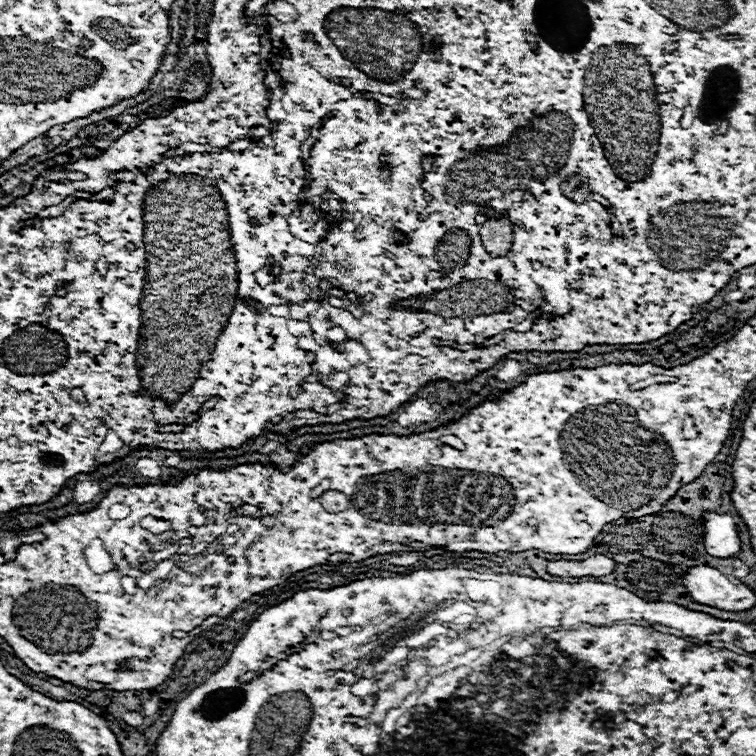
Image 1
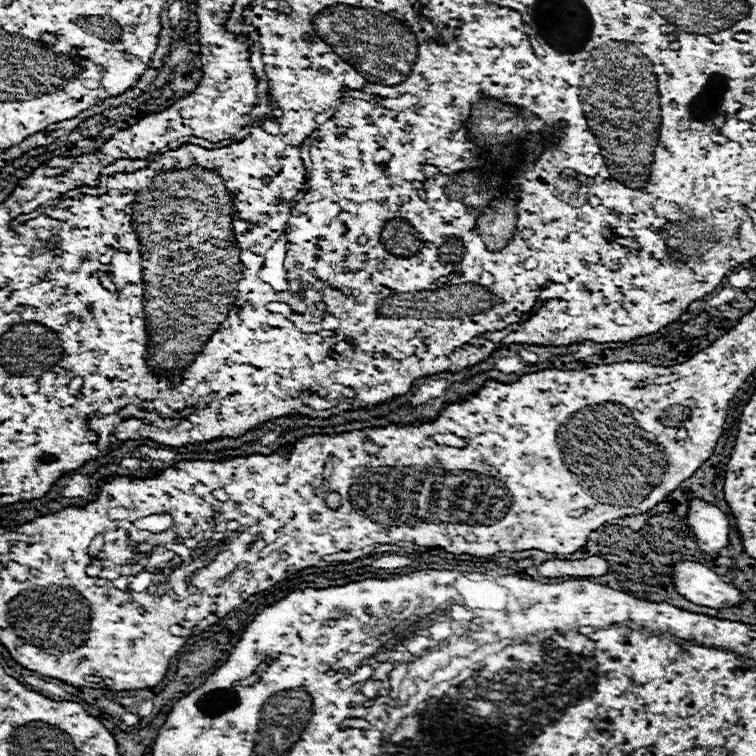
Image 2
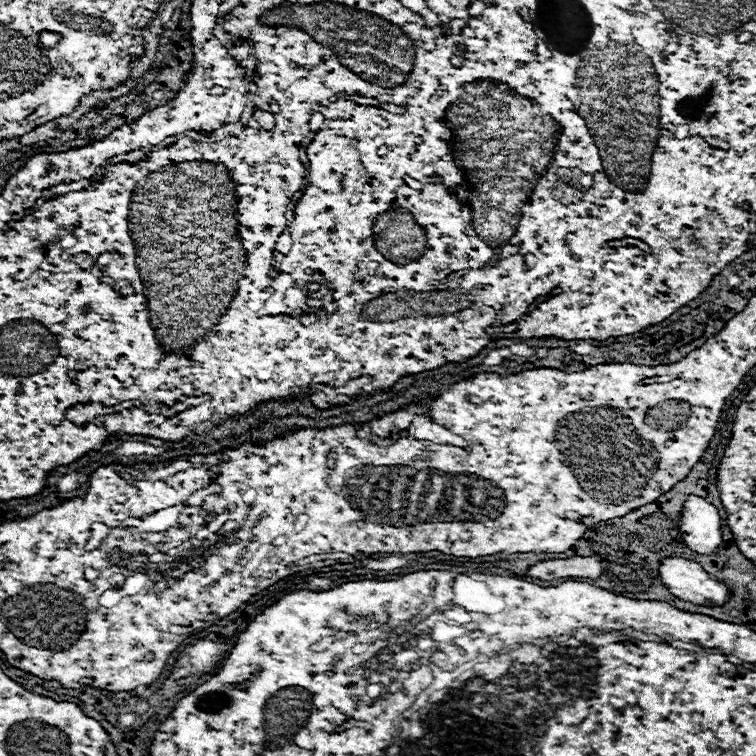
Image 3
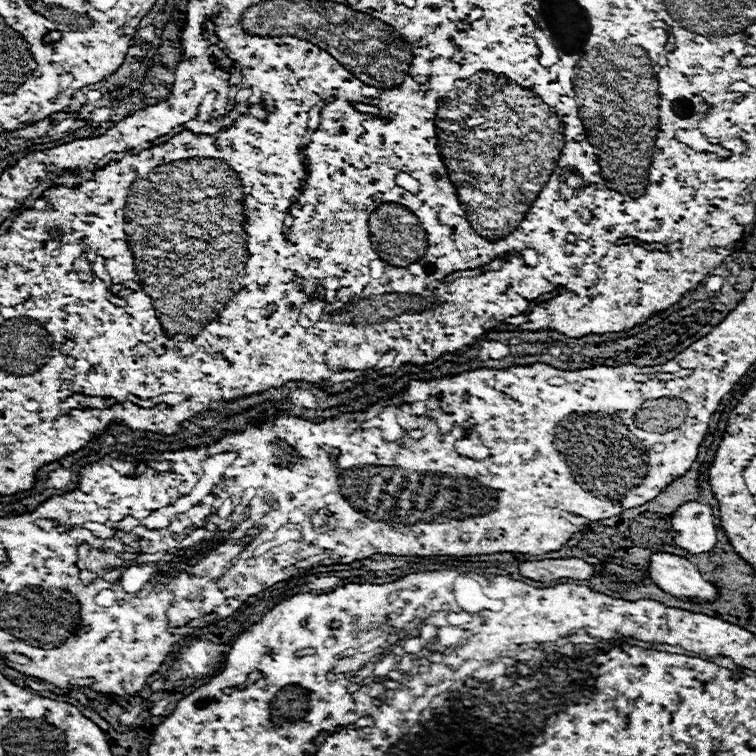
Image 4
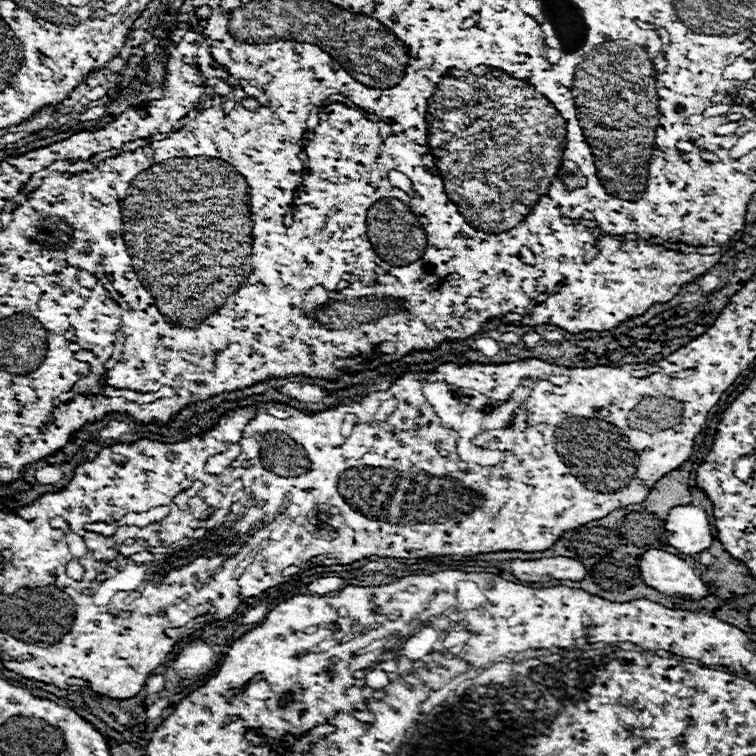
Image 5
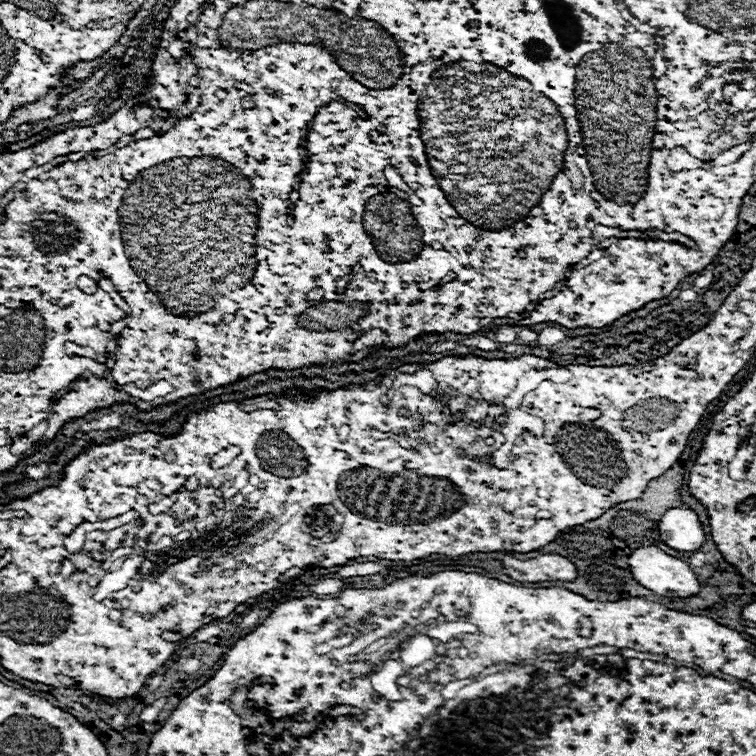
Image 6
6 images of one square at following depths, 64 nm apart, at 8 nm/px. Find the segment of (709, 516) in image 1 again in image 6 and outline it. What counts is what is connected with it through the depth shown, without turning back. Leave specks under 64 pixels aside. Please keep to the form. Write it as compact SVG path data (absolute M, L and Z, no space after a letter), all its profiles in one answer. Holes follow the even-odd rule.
M670 508L658 522L658 532L668 534L660 538L666 546L678 552L694 552L704 544L704 530L696 512L688 508Z

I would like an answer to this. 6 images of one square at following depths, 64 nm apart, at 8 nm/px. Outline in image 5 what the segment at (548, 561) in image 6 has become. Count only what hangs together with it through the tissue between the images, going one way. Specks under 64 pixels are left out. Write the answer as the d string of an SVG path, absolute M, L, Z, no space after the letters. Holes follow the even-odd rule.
M540 558L540 560L510 560L510 574L522 582L550 580L582 580L586 568L572 558Z

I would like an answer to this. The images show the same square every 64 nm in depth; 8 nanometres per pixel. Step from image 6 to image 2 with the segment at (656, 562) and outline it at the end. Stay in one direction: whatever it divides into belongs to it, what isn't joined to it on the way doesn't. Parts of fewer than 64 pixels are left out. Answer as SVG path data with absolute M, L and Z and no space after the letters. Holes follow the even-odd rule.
M674 562L672 582L678 594L698 606L730 608L744 600L740 590L698 562Z

